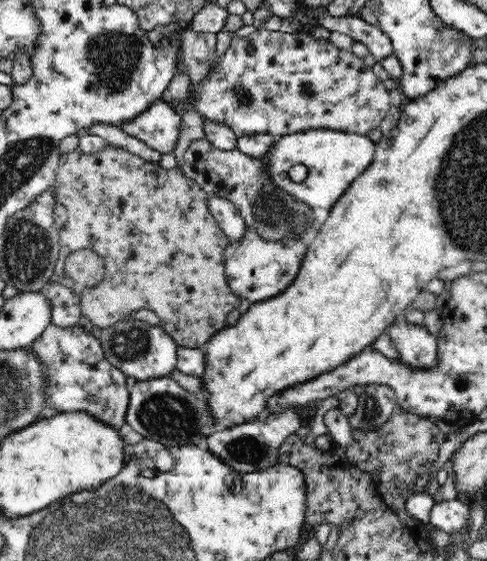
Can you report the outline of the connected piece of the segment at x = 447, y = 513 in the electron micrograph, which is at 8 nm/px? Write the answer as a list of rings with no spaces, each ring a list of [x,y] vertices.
[[[463,498],[437,500],[429,511],[428,523],[433,529],[441,529],[448,534],[458,533],[467,525],[471,506]]]

